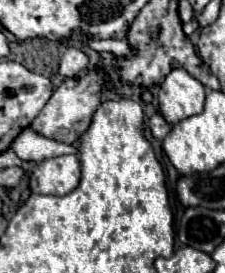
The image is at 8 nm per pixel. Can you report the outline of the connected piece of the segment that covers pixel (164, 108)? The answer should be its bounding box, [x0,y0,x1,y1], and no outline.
[158,69,206,125]

